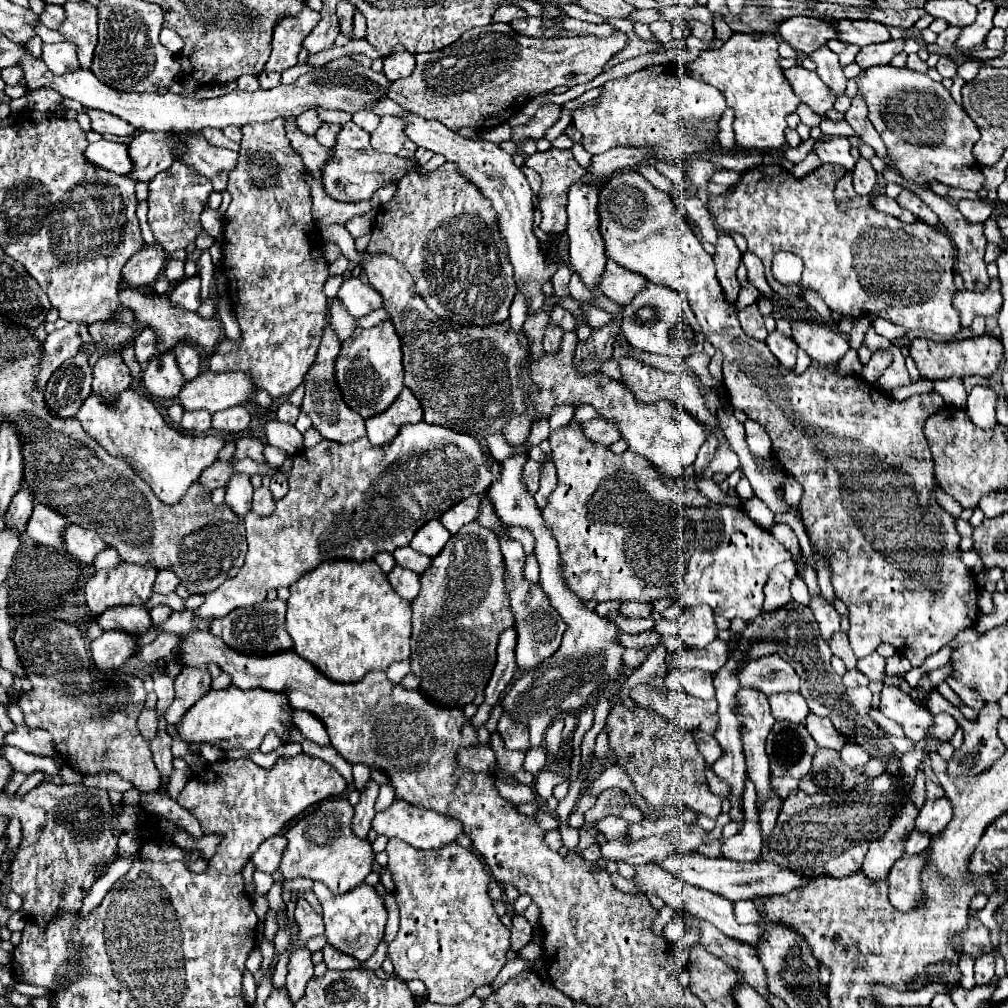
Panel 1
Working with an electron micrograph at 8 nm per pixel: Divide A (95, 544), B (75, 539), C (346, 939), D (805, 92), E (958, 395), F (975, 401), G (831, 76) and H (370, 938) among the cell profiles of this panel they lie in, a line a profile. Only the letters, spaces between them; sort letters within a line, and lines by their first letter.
A B
C H
D
E
F
G

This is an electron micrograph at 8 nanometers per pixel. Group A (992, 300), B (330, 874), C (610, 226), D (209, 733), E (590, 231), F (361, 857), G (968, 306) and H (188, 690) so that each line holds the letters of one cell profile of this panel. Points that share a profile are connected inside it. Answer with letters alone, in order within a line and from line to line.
A G
B F
C
D
E
H

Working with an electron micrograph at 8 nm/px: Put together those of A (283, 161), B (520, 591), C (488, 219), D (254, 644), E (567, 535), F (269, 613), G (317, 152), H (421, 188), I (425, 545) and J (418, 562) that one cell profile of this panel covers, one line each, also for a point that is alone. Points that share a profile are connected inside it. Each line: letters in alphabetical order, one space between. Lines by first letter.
A
B
C H
D F
E
G
I
J

